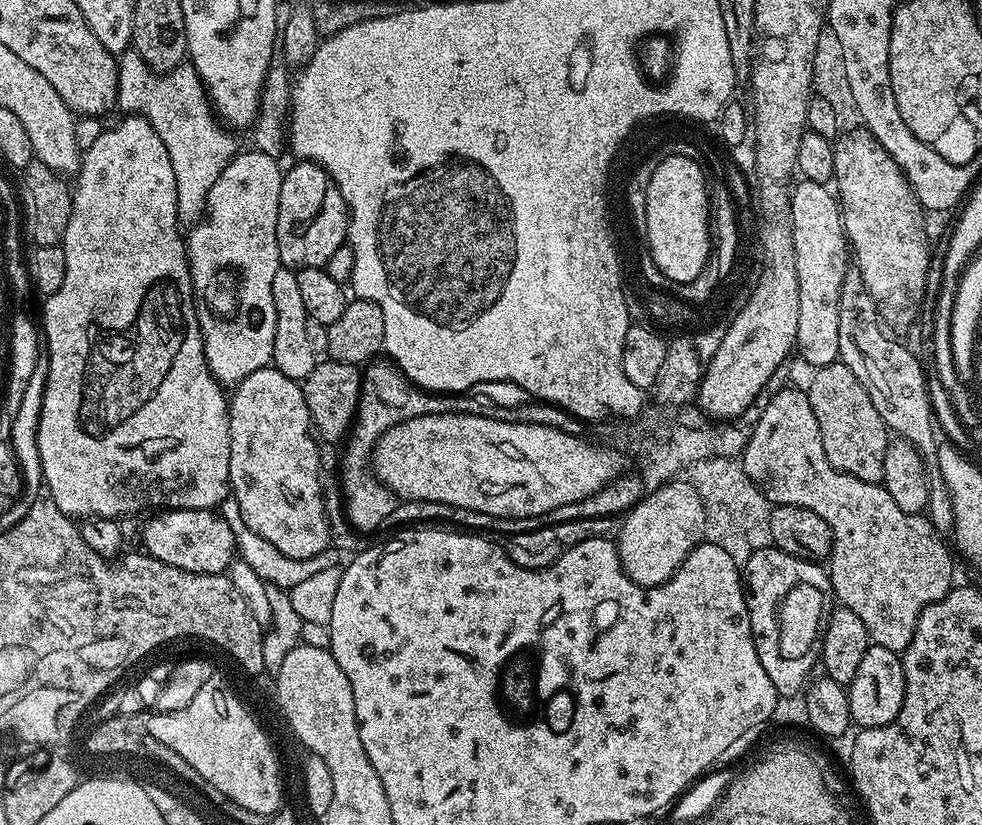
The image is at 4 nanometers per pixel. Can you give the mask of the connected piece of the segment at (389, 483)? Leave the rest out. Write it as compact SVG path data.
M426 414L422 418L404 420L398 426L386 430L380 436L376 448L372 451L370 467L381 482L389 488L401 501L429 500L435 504L449 504L462 510L474 510L482 514L494 514L498 518L530 518L531 516L544 517L548 512L554 511L567 504L584 500L587 496L600 492L613 483L625 471L625 457L617 449L609 446L591 444L583 440L576 432L563 432L554 426L538 426L537 424L523 424L522 422L498 422L498 418L482 418L478 414Z

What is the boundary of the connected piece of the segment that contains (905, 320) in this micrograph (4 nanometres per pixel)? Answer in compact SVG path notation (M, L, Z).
M861 126L841 131L837 135L832 149L834 150L834 192L840 201L840 217L844 219L844 234L848 238L850 256L854 261L854 267L862 274L862 282L866 282L866 290L870 290L870 298L874 298L875 304L880 304L882 323L885 329L892 331L893 328L896 332L904 332L907 328L911 329L915 325L913 316L917 316L916 300L926 300L924 287L928 284L928 249L930 249L930 243L927 240L926 226L924 225L925 211L921 208L912 189L912 184L904 177L904 171L900 169L898 162L894 162L894 158L890 158L890 154L886 154L882 142L878 142L878 138L874 138L874 134L870 134L867 128Z

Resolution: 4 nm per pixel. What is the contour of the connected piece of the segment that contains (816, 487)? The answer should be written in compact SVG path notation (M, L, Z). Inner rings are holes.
M803 387L800 388L780 388L765 403L765 410L758 419L758 424L754 428L754 434L750 435L749 444L745 446L742 453L742 463L746 475L760 488L760 492L769 500L772 506L777 504L793 504L794 506L806 507L814 510L815 514L826 522L832 531L832 552L826 564L826 571L829 580L832 582L832 596L835 597L843 607L854 610L858 618L862 618L862 626L866 626L869 641L878 646L886 646L886 650L894 650L901 654L910 646L910 638L914 638L914 630L918 626L918 618L926 606L938 602L954 586L952 580L952 556L948 553L948 548L944 545L945 537L936 531L935 526L929 522L927 515L919 512L907 512L901 510L894 498L884 489L883 483L871 484L862 482L842 470L832 468L826 458L826 450L822 450L822 434L818 430L818 418L814 418L814 406L810 406L810 398Z

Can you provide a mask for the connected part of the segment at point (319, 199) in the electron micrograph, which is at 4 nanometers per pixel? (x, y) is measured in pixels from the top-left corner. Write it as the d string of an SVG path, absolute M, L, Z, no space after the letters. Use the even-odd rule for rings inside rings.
M300 160L292 169L289 167L284 174L282 194L278 194L278 254L281 265L293 270L325 267L330 254L334 254L334 250L338 250L338 246L345 244L347 239L348 203L326 169L311 160Z

